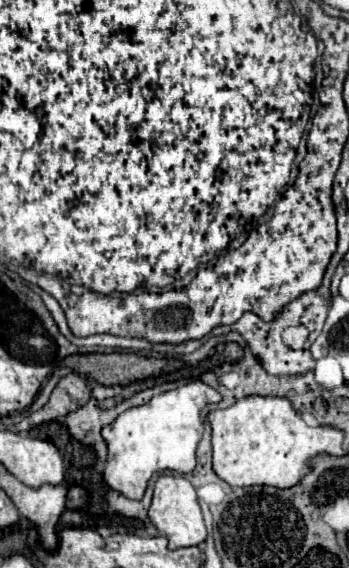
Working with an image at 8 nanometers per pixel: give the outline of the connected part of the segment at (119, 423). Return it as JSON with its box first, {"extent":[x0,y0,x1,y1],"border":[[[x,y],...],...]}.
{"extent":[102,380,220,500],"border":[[[194,380],[182,388],[154,396],[144,406],[120,414],[110,426],[102,428],[102,438],[108,444],[104,482],[126,498],[140,500],[152,474],[162,470],[192,472],[196,466],[194,452],[204,432],[200,410],[210,402],[220,402],[220,394],[204,382]]]}

